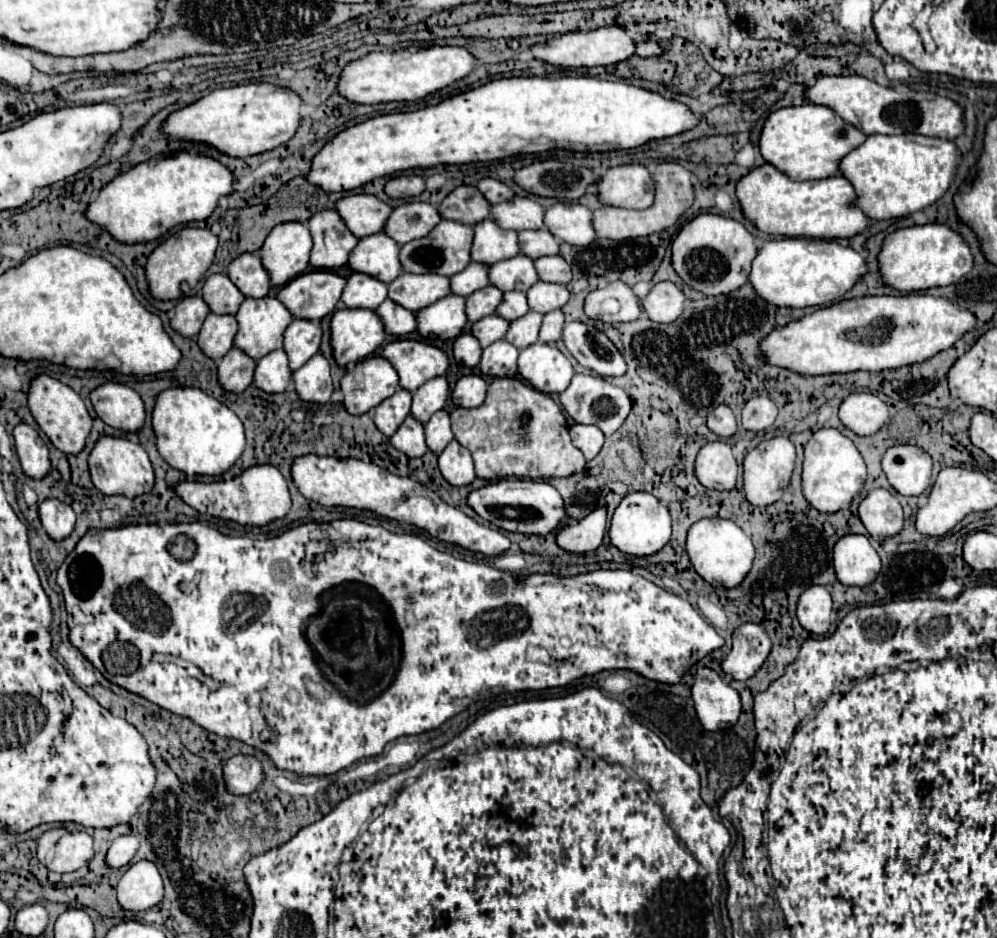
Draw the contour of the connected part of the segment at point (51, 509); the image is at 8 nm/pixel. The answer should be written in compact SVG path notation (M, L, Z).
M49 498L39 504L39 520L41 520L43 530L53 540L63 540L71 534L75 526L75 512L65 502Z

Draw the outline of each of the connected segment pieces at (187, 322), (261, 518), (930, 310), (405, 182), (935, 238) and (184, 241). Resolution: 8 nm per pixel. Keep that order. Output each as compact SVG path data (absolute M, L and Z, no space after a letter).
M189 296L189 298L183 298L179 300L179 304L175 306L175 316L171 318L171 326L187 336L187 338L193 338L199 334L201 326L203 326L203 320L207 318L209 314L209 306L207 302L201 298L201 296Z
M271 464L251 466L233 480L219 480L219 482L181 480L175 484L175 494L201 514L217 516L223 520L235 520L239 524L249 526L265 526L271 520L283 518L291 508L287 482L281 476L281 472Z
M865 296L819 308L801 320L775 328L761 342L761 352L771 364L805 376L855 370L879 372L925 362L955 346L955 342L973 328L975 314L963 310L963 306L955 306L943 296Z
M395 176L385 184L385 192L391 198L419 196L425 190L425 180L421 176Z
M925 224L901 228L889 234L879 254L879 270L885 284L899 292L949 286L971 272L973 254L965 238L947 224Z
M183 228L183 230L175 232L173 236L169 236L163 244L159 244L151 252L147 266L145 266L151 294L159 300L181 298L183 296L181 284L187 284L193 288L201 280L201 276L207 272L207 268L211 266L211 262L215 258L217 242L219 242L217 236L207 228Z

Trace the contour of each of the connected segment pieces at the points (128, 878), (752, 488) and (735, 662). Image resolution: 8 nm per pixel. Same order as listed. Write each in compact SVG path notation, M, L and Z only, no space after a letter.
M139 860L129 866L117 884L117 898L119 904L131 912L147 910L159 904L163 898L163 882L155 864L149 860Z
M775 436L759 442L743 460L743 492L753 506L769 506L783 496L795 466L795 446L787 436Z
M747 622L733 632L733 648L723 658L721 668L733 680L747 680L763 666L769 650L771 640L767 632L759 624Z

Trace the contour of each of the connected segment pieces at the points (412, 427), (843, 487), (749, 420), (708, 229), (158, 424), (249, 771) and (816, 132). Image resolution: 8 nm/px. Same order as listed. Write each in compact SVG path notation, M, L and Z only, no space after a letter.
M411 414L405 418L405 422L397 428L397 432L391 436L391 444L405 452L411 458L419 458L427 452L427 444L425 444L425 434L423 434L423 424L419 420L415 420Z
M823 428L811 436L809 444L805 446L801 486L803 486L803 496L815 510L829 514L849 506L853 496L863 488L865 476L867 468L861 454L853 446L853 442L845 438L839 430Z
M757 396L751 398L745 408L743 408L743 428L759 432L759 430L767 430L777 416L777 406L765 398L765 396Z
M699 214L673 240L673 268L693 290L705 296L719 296L749 282L751 262L757 252L755 236L741 222L719 214Z
M191 386L167 388L157 396L153 408L153 432L163 460L187 476L223 474L235 464L245 448L243 424L237 414L203 390Z
M233 756L223 766L223 780L231 794L251 794L263 780L261 764L253 756Z
M805 102L803 106L781 108L769 114L761 132L761 154L777 170L793 180L821 180L839 174L839 162L867 140L859 128L843 122L835 110Z

